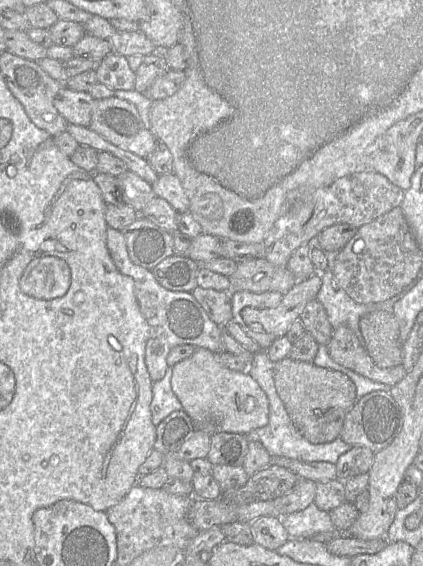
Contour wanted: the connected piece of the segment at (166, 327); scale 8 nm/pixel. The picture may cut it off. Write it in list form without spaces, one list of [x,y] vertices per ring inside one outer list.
[[[108,227],[107,247],[110,256],[123,275],[135,282],[135,296],[142,315],[150,328],[150,337],[146,343],[145,364],[153,382],[161,380],[167,371],[167,356],[172,348],[179,345],[194,345],[218,354],[224,351],[222,342],[223,328],[214,323],[192,292],[171,291],[161,286],[151,270],[134,264],[128,255],[126,240],[122,232]]]

